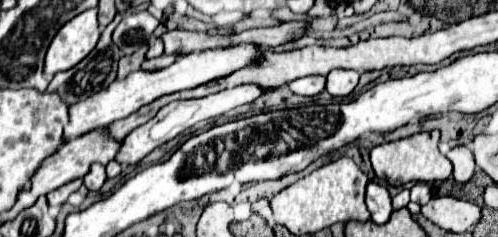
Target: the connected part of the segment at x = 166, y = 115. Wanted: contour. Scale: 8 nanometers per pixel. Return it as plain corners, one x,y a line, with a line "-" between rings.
242,84
242,86
236,86
236,88
230,88
230,90
224,90
224,92
216,92
212,96
206,96
206,98
198,98
198,100
178,100
178,102
172,102
168,106
164,106
152,120
148,120
146,124
138,126
136,130
132,130
126,138
124,138
124,144
120,148
120,154
116,156
116,162
120,164
138,164
144,156
148,156
154,148
162,146
164,142
176,138
178,134
182,134
184,130
188,130
190,126
202,122
202,120
210,120
210,118
216,118
216,116
222,116
226,114
228,110
232,108
238,108
242,104
250,104
254,102
258,96
262,96
264,90
260,90
258,86
250,86
250,84

